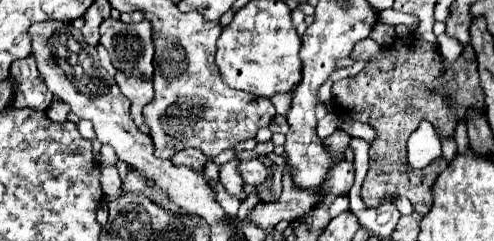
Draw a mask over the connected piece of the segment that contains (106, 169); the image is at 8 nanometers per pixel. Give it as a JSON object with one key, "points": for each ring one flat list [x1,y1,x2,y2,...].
{"points":[[116,165,101,166,100,182,103,192,103,198,106,202,110,202,119,197,119,191,122,181,118,174]]}

